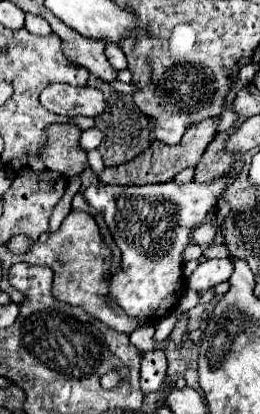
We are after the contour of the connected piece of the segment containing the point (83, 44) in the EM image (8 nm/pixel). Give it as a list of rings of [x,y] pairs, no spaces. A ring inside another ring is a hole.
[[[58,21],[52,23],[52,29],[62,37],[62,49],[68,61],[88,69],[92,75],[104,81],[116,81],[116,69],[110,67],[104,55],[104,43],[98,43],[96,39],[82,39],[78,31],[70,31],[70,27]]]

